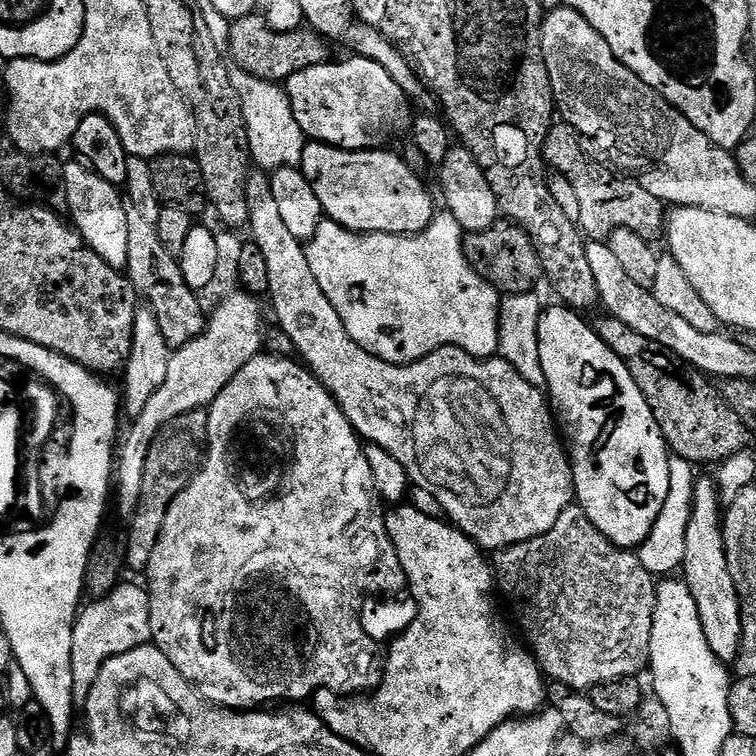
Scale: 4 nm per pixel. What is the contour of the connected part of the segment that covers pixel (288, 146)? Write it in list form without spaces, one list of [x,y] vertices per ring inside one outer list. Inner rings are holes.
[[[233,67],[230,74],[234,90],[237,91],[242,104],[251,161],[266,172],[273,172],[279,168],[299,167],[308,139],[294,118],[293,105],[285,87],[275,81],[258,79],[237,67]]]

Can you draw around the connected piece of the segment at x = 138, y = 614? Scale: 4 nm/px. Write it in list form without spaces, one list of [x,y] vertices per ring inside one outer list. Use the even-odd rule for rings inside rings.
[[[121,582],[102,599],[85,603],[79,609],[76,624],[72,627],[70,650],[70,670],[74,670],[74,698],[77,705],[84,705],[90,694],[90,686],[94,686],[94,678],[98,678],[98,670],[102,670],[110,658],[126,654],[126,650],[134,650],[151,639],[150,598],[143,583]]]

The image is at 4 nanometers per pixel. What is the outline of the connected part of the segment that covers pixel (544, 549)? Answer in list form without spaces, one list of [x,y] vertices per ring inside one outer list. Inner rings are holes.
[[[570,506],[566,510],[562,510],[562,514],[558,514],[558,522],[554,522],[554,526],[550,526],[550,530],[546,530],[546,534],[542,534],[538,538],[530,538],[521,544],[512,544],[508,548],[499,549],[491,557],[490,563],[494,573],[494,584],[499,595],[501,592],[508,599],[508,604],[512,607],[512,612],[516,615],[521,630],[524,631],[523,643],[530,649],[531,655],[536,657],[540,671],[549,681],[565,684],[577,690],[590,690],[596,684],[617,680],[623,676],[639,677],[640,671],[643,668],[645,671],[649,667],[648,655],[654,626],[657,581],[648,573],[646,566],[642,566],[639,555],[635,551],[619,548],[614,542],[610,542],[610,538],[606,538],[606,534],[602,534],[602,530],[598,530],[598,526],[594,526],[594,522],[590,522],[590,518],[586,518],[586,514],[579,506]]]

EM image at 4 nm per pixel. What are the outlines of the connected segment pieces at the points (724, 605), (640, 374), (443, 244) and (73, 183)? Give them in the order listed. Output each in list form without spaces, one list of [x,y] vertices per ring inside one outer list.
[[[712,478],[697,479],[694,486],[690,526],[686,526],[686,554],[682,565],[682,579],[690,594],[694,594],[698,618],[702,618],[702,634],[706,634],[710,650],[714,650],[714,654],[722,661],[735,661],[739,657],[742,642],[742,614],[738,590],[734,586],[734,578],[730,578],[726,562],[720,489]]]
[[[601,315],[594,320],[598,338],[602,338],[602,342],[622,358],[626,370],[630,370],[630,378],[634,378],[638,390],[642,390],[642,398],[646,398],[646,406],[650,406],[654,422],[658,422],[658,430],[662,430],[672,456],[689,460],[693,466],[719,466],[734,458],[734,454],[749,451],[751,444],[748,443],[754,440],[754,433],[734,410],[730,410],[719,387],[708,376],[687,364],[678,354],[636,334],[618,318]]]
[[[447,210],[437,211],[432,217],[430,226],[426,226],[426,230],[416,232],[412,236],[395,236],[389,232],[351,232],[348,228],[343,228],[341,224],[335,224],[333,220],[325,218],[320,221],[314,238],[307,241],[304,253],[310,262],[310,270],[314,270],[314,278],[318,278],[318,286],[322,286],[322,294],[326,294],[326,298],[330,298],[334,310],[338,310],[338,318],[342,318],[342,326],[346,326],[346,334],[350,334],[350,338],[354,338],[354,342],[358,342],[358,346],[362,346],[362,350],[391,364],[413,364],[415,360],[426,358],[426,354],[447,347],[460,348],[466,354],[475,356],[477,360],[487,360],[495,357],[500,351],[500,302],[502,296],[473,270],[468,256],[464,253],[465,239],[464,229],[458,226],[456,219]]]
[[[76,160],[65,163],[64,181],[67,190],[66,208],[70,210],[73,227],[86,241],[88,248],[94,250],[108,265],[123,271],[127,267],[129,218],[121,191],[117,185],[106,182]]]

